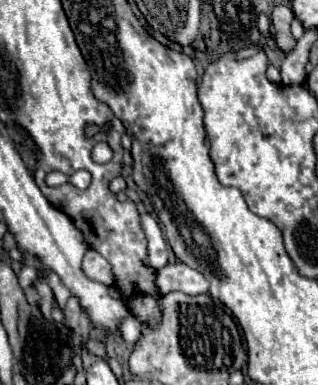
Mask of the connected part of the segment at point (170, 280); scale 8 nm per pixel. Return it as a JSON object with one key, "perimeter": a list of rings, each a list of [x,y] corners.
{"perimeter":[[[166,264],[164,268],[156,270],[156,286],[160,294],[168,294],[172,290],[184,292],[184,294],[206,294],[208,292],[208,280],[202,276],[202,272],[182,264]]]}

